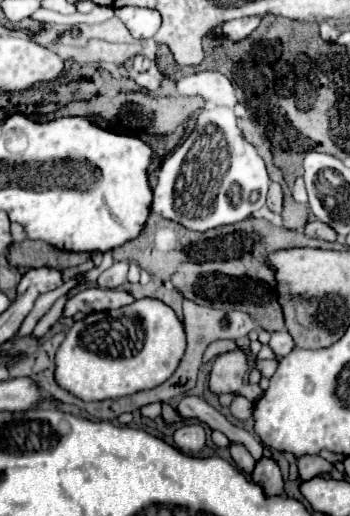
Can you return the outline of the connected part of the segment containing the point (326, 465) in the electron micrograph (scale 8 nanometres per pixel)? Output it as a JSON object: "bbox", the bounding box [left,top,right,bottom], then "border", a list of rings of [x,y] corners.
{"bbox":[298,455,332,480],"border":[[[305,455],[298,462],[298,471],[302,480],[309,480],[316,475],[322,475],[323,469],[331,469],[332,464],[319,455]]]}

